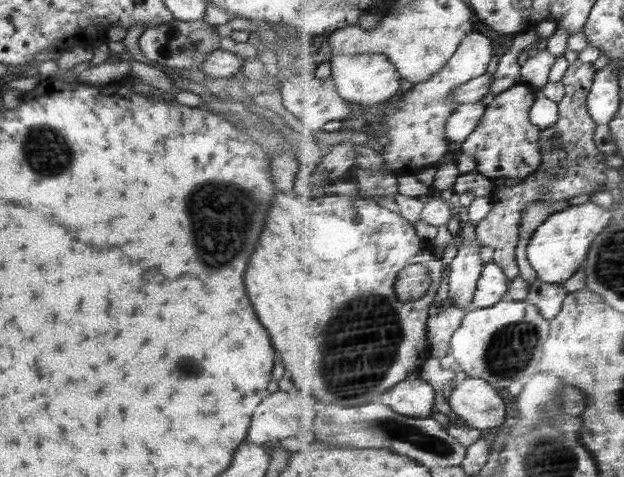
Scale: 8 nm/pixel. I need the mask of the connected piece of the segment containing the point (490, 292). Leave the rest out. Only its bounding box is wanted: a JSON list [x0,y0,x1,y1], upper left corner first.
[472,261,511,308]

